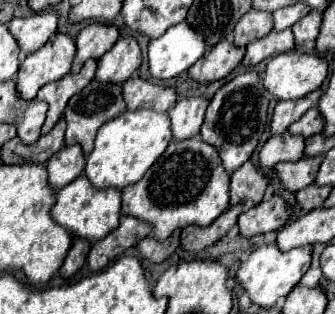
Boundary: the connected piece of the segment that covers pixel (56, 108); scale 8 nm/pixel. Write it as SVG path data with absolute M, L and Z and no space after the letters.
M88 60L78 74L66 74L64 78L60 78L56 82L50 82L44 88L40 88L40 92L38 92L36 98L38 100L46 100L50 104L48 116L46 116L46 122L44 122L44 128L42 128L42 134L52 130L52 126L60 120L60 116L62 116L68 100L74 94L78 94L94 78L96 64L98 64L96 60Z

